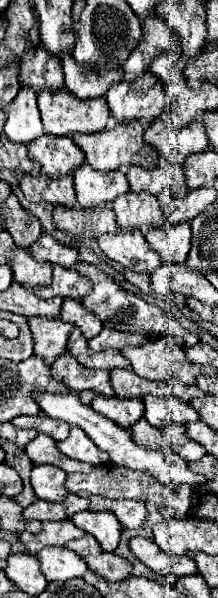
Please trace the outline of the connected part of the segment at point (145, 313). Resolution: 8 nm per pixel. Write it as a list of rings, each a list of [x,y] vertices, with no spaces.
[[[76,262],[76,264],[74,264],[74,270],[76,270],[80,276],[84,276],[84,278],[88,278],[88,280],[92,282],[92,292],[90,292],[88,298],[82,300],[82,304],[84,304],[86,310],[90,310],[92,314],[96,314],[96,316],[102,320],[102,324],[104,324],[106,328],[112,328],[112,330],[118,330],[118,332],[146,334],[148,338],[172,334],[172,336],[176,338],[178,346],[182,346],[182,348],[194,346],[194,344],[198,342],[198,336],[196,336],[196,334],[190,334],[188,330],[184,330],[184,328],[180,326],[180,322],[176,322],[176,318],[174,318],[170,312],[164,312],[162,308],[148,304],[146,300],[138,298],[136,294],[122,290],[118,284],[114,284],[114,280],[112,280],[106,272],[98,270],[96,266],[84,264],[84,262]]]

